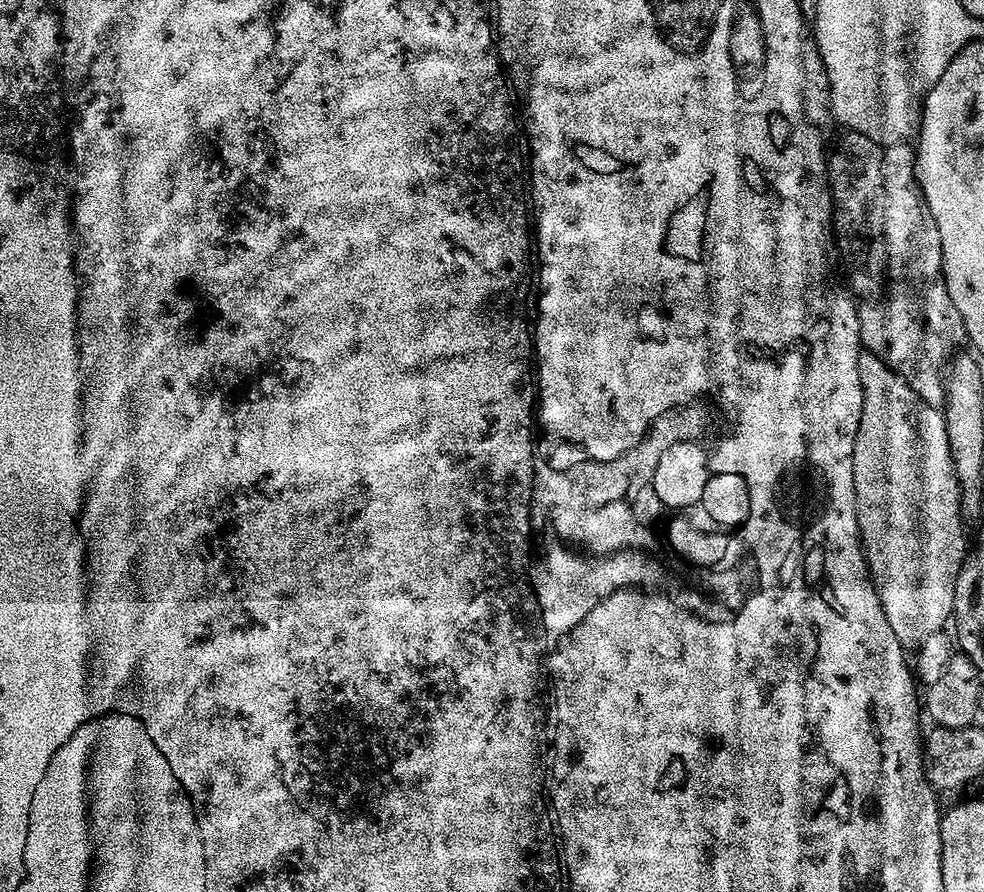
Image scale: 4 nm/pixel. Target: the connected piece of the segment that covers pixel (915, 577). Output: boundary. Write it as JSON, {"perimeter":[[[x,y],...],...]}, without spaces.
{"perimeter":[[[864,420],[864,428],[858,426],[858,434],[854,442],[854,494],[856,495],[856,517],[860,527],[860,543],[864,545],[864,557],[868,559],[868,571],[872,583],[876,586],[878,598],[882,602],[886,622],[890,622],[890,630],[894,630],[896,637],[905,646],[921,645],[935,632],[941,631],[946,625],[944,623],[949,623],[954,606],[954,586],[966,555],[966,547],[964,548],[965,521],[960,514],[962,489],[956,477],[954,462],[944,464],[944,460],[940,460],[940,456],[936,456],[936,452],[950,452],[950,446],[936,448],[936,444],[932,444],[932,448],[928,448],[928,444],[924,444],[924,432],[920,432],[920,428],[912,428],[912,420]]]}

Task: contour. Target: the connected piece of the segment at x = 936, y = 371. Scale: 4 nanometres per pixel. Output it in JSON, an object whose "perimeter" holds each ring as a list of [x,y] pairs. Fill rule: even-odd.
{"perimeter":[[[851,130],[843,133],[844,137],[836,144],[836,149],[831,149],[827,157],[828,162],[828,186],[832,193],[832,222],[834,225],[834,244],[839,255],[844,256],[850,263],[856,264],[852,272],[852,284],[850,280],[850,292],[858,301],[856,313],[860,319],[860,343],[867,351],[873,352],[880,360],[888,365],[897,375],[903,376],[906,383],[930,405],[940,406],[944,403],[945,381],[942,379],[940,367],[947,365],[953,359],[956,347],[965,343],[964,319],[958,314],[958,306],[948,293],[948,287],[944,284],[944,259],[942,258],[942,238],[938,232],[938,226],[930,214],[928,204],[924,200],[924,194],[920,190],[920,181],[916,179],[916,153],[907,143],[879,144],[870,138],[866,138],[860,132]]]}

